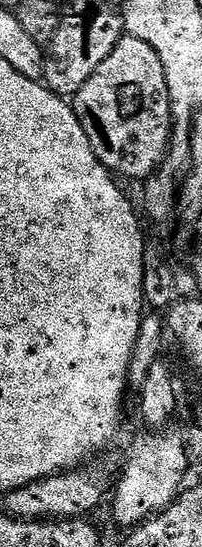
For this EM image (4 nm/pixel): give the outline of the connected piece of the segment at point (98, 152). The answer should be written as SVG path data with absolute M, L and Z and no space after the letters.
M125 33L110 55L99 63L90 73L89 80L78 89L77 96L71 99L73 112L77 114L83 133L87 133L87 141L91 141L91 149L95 149L95 157L99 157L108 171L122 180L145 181L158 172L170 149L172 109L163 62L155 49L147 45L147 41L139 41Z

